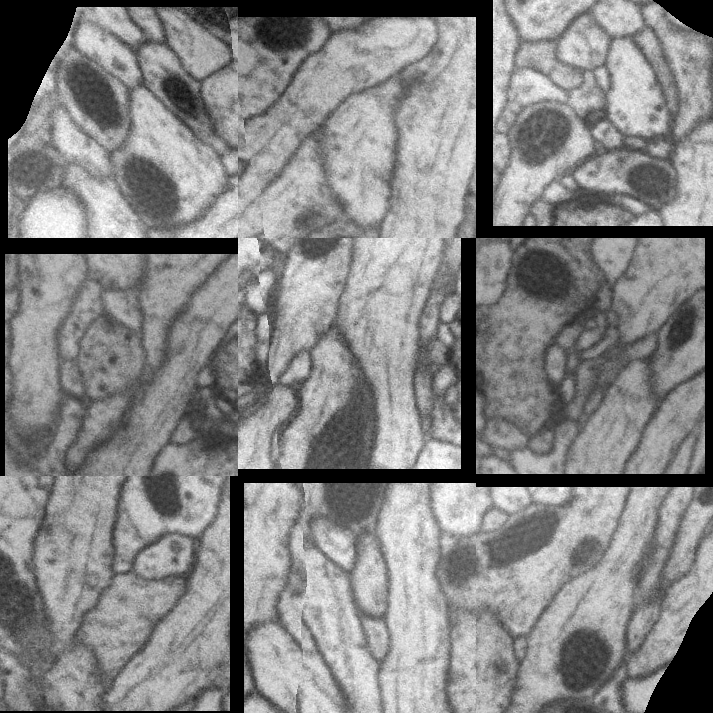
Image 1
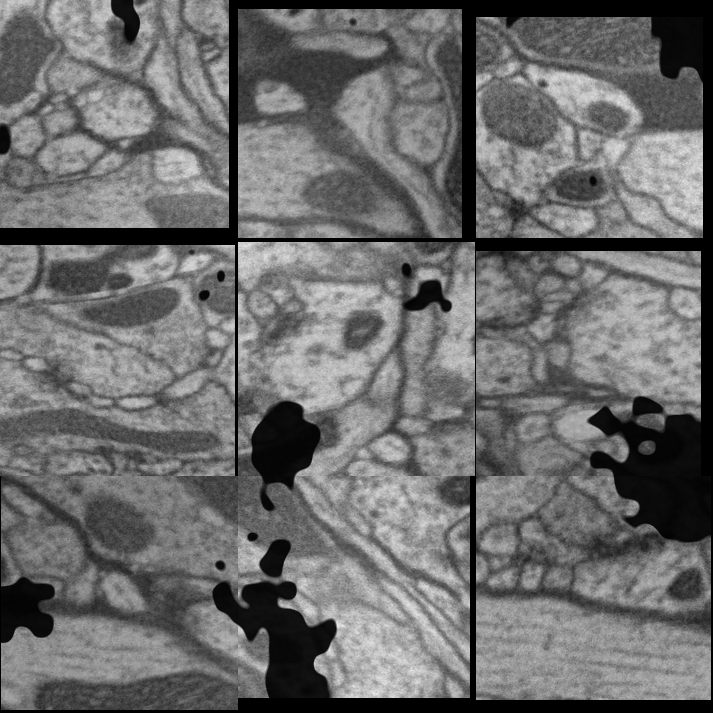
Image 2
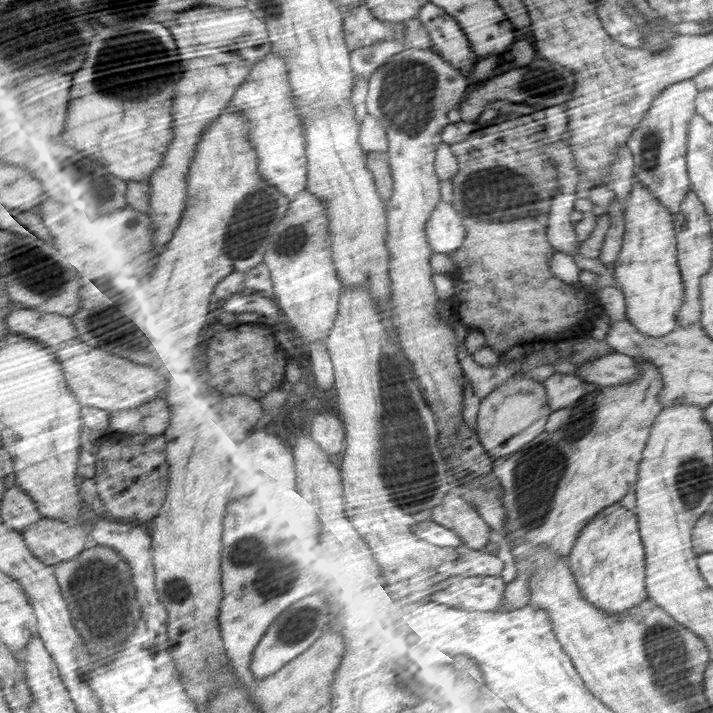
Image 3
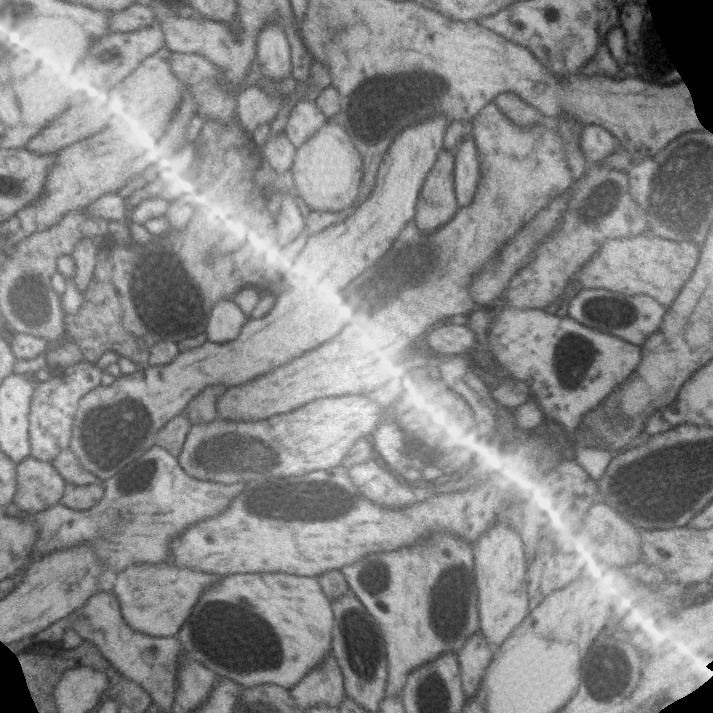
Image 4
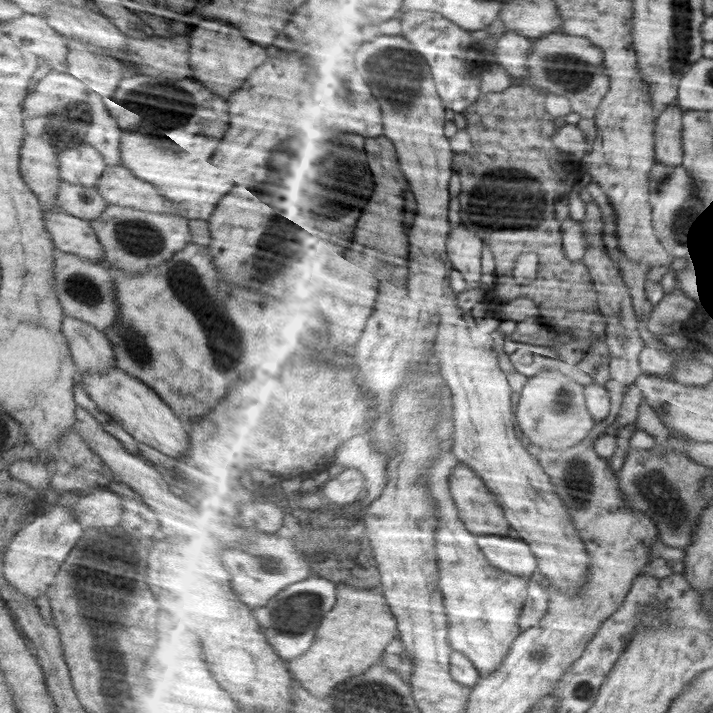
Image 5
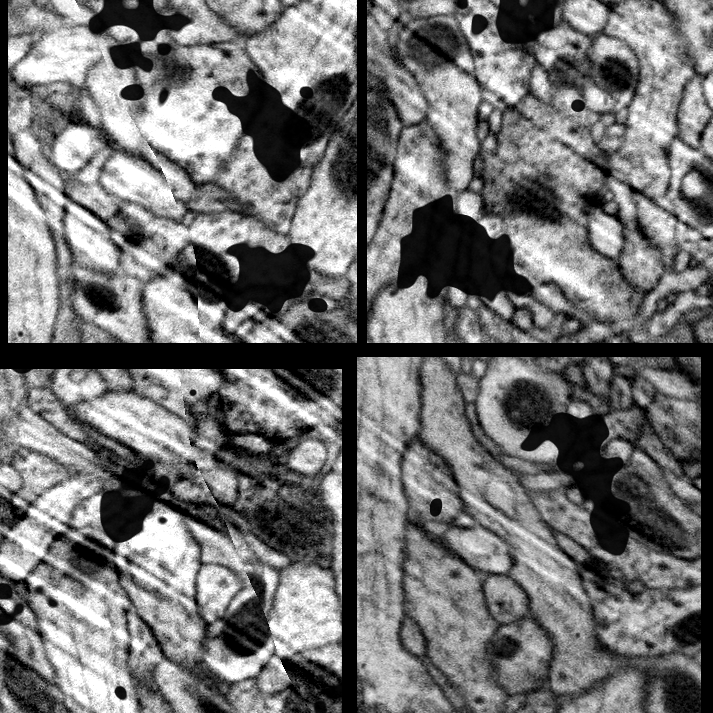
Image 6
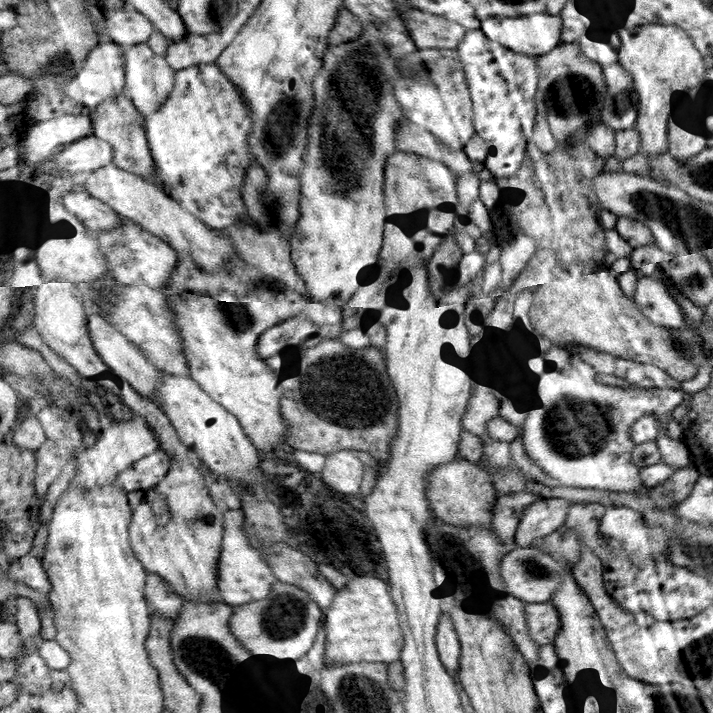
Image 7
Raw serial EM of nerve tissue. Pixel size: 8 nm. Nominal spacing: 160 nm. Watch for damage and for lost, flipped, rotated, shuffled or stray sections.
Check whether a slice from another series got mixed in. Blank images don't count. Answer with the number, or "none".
2

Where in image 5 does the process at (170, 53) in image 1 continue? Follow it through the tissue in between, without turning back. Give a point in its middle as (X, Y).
(138, 242)

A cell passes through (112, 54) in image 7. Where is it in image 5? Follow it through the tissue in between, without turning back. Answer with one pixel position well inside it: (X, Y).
(58, 91)

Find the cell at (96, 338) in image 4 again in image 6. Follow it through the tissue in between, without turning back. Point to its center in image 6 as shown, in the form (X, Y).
(546, 175)

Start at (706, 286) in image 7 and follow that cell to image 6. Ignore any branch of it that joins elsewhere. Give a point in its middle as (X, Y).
(658, 214)

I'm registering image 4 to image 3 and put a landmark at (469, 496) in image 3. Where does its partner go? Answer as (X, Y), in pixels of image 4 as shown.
(417, 184)

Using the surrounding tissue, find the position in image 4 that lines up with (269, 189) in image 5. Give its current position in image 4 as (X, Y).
(245, 506)

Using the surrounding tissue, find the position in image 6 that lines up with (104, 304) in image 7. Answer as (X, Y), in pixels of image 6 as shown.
(112, 320)

